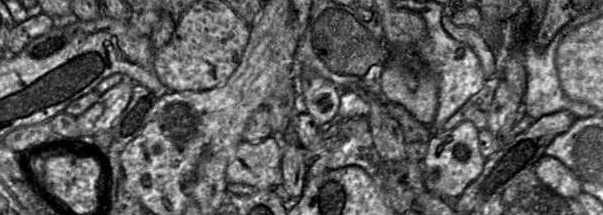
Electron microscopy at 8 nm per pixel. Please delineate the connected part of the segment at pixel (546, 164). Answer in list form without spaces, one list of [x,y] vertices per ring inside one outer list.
[[[544,155],[535,164],[535,171],[543,184],[563,197],[576,199],[582,192],[578,178],[555,157]]]

